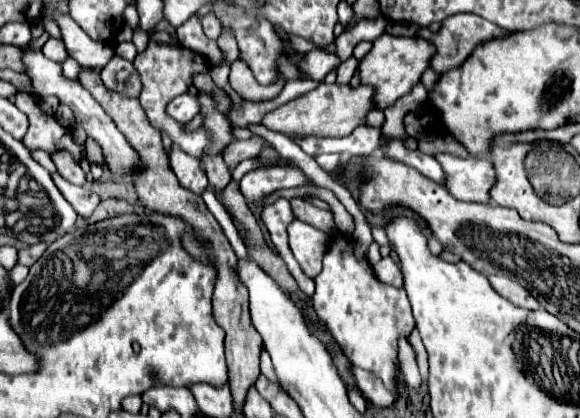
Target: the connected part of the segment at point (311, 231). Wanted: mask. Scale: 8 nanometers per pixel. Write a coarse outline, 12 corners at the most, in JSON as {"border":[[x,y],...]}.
{"border":[[311,224],[287,226],[301,270],[315,278],[329,236]]}

